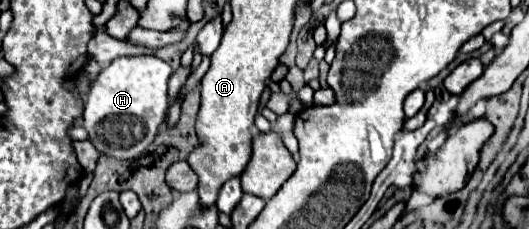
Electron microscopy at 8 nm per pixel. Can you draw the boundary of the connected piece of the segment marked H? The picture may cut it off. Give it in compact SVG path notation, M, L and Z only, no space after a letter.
M155 55L119 57L97 75L85 101L83 127L89 131L89 139L103 155L111 155L115 159L133 159L145 153L165 121L171 103L171 75L171 65Z

